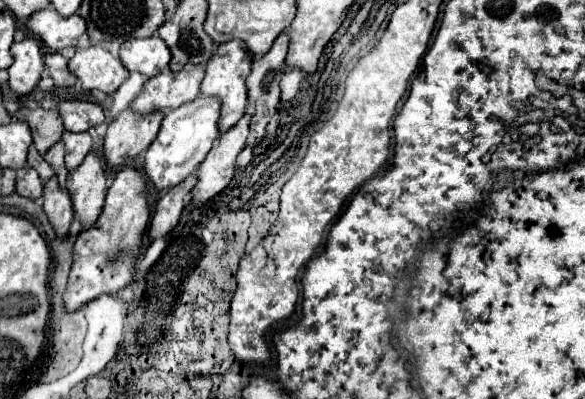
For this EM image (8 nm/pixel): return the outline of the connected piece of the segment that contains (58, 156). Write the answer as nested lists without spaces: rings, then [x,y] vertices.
[[[58,141],[54,147],[50,147],[48,153],[44,153],[44,157],[46,157],[46,161],[52,165],[52,169],[56,171],[56,175],[58,175],[58,179],[60,179],[60,187],[64,187],[68,171],[66,171],[66,167],[64,167],[64,145],[62,145],[62,141]]]

